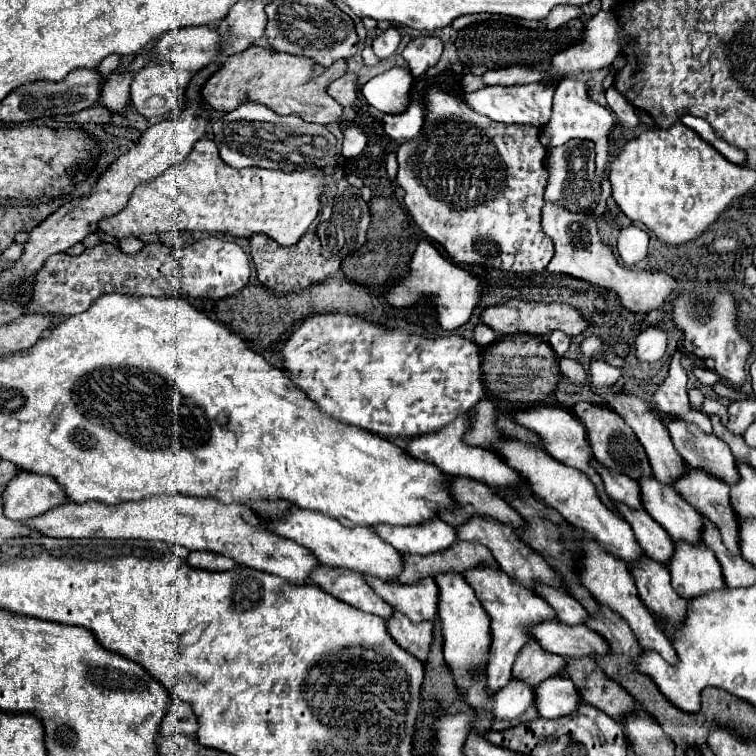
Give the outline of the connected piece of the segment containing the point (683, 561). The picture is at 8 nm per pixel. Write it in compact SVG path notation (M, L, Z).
M675 543L675 553L667 567L671 573L671 585L683 599L725 587L721 565L707 547Z

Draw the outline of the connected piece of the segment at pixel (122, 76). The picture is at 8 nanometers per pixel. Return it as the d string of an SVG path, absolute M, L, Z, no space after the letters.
M129 69L125 71L115 71L103 85L103 93L99 103L109 111L109 113L125 113L129 105L129 85L131 85L131 73Z

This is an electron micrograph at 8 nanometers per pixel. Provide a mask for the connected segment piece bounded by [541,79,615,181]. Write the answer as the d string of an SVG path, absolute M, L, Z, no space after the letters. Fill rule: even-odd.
M561 79L557 91L555 91L555 99L553 99L553 117L551 121L541 129L541 143L545 147L559 147L574 138L593 139L599 151L597 157L597 181L601 181L603 169L607 165L609 151L607 151L607 133L611 131L611 127L615 125L615 115L601 107L599 103L595 103L589 95L587 95L587 85L581 79Z

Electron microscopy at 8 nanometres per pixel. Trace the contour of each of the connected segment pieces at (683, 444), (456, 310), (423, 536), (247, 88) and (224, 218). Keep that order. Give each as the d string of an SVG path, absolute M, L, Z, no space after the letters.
M677 417L667 423L667 429L677 453L687 465L705 469L729 485L737 483L739 477L735 469L735 457L723 439L713 433L707 435L697 425Z
M421 241L409 261L409 273L391 287L391 291L385 295L385 299L395 309L409 309L409 307L417 305L421 299L427 299L437 311L439 325L445 331L453 331L471 319L471 315L473 315L475 307L479 307L485 291L487 291L487 283L483 277L473 275L467 269L459 269L459 265L455 265L447 257L443 257L435 245L431 245L429 241Z
M441 521L427 523L425 527L373 527L385 543L393 545L401 553L431 555L443 551L455 543L455 529Z
M251 45L243 53L235 53L231 59L221 63L221 67L205 81L205 85L201 85L201 97L219 113L229 113L237 105L253 101L269 107L277 115L299 115L303 121L329 125L341 117L343 107L327 95L327 85L345 73L347 63L337 61L315 79L313 67L315 63L309 57L277 53L259 45Z
M199 139L185 161L171 165L153 181L139 185L133 191L127 207L113 217L101 219L99 229L117 241L129 235L141 237L165 231L201 231L213 235L225 233L231 237L245 237L245 239L251 239L255 233L263 233L273 241L277 241L281 247L291 247L303 237L303 233L315 221L321 209L321 193L325 183L327 175L323 175L321 169L293 171L293 173L271 171L271 169L233 169L221 161L213 141Z

